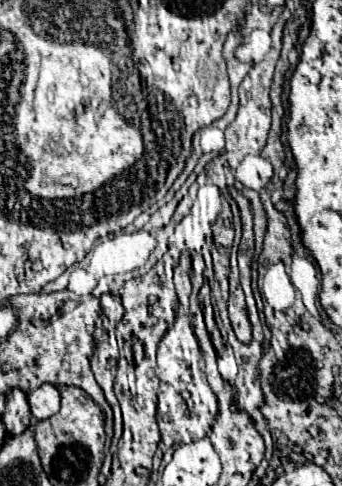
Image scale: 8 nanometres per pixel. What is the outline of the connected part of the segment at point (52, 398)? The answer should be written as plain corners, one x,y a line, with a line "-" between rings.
42,384
28,396
34,420
44,420
60,410
60,392
52,384

